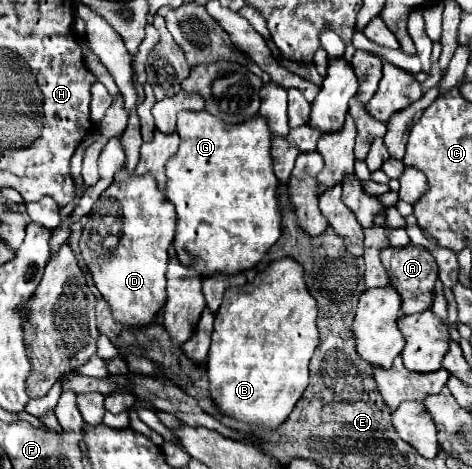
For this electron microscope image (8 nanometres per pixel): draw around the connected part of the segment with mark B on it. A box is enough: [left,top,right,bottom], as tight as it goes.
[207,257,319,429]

